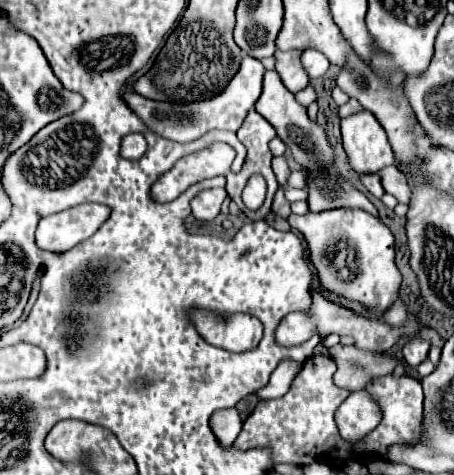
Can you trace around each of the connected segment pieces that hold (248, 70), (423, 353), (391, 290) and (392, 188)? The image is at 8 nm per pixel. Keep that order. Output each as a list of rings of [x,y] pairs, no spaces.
[[[244,57],[240,71],[236,73],[234,81],[230,81],[230,85],[212,99],[206,101],[198,101],[198,103],[168,103],[168,101],[150,101],[138,93],[126,93],[126,103],[130,105],[130,109],[134,109],[134,113],[138,113],[138,117],[142,117],[142,121],[148,125],[148,129],[156,131],[158,135],[178,141],[178,143],[188,143],[194,141],[198,137],[202,137],[204,133],[208,133],[210,129],[228,129],[228,131],[238,131],[242,121],[246,119],[246,113],[254,107],[254,103],[258,101],[260,93],[262,93],[262,77],[264,77],[264,65],[254,59],[254,57]]]
[[[410,337],[402,347],[402,355],[410,367],[418,367],[428,357],[428,349],[430,349],[430,341],[420,337]]]
[[[334,209],[308,215],[290,215],[288,223],[304,235],[310,261],[316,267],[320,285],[326,291],[360,303],[370,315],[384,315],[394,305],[402,275],[394,265],[392,233],[378,217],[362,209]]]
[[[394,165],[382,169],[382,171],[380,171],[380,177],[382,177],[382,185],[384,185],[386,193],[394,195],[394,197],[398,199],[398,203],[408,203],[408,199],[410,199],[410,189],[408,189],[408,185],[406,185],[404,175],[402,175]]]

